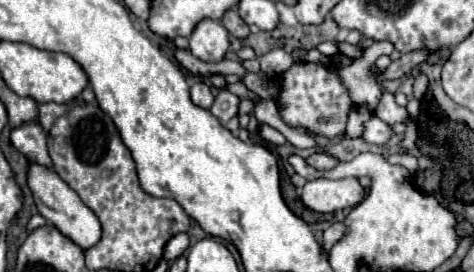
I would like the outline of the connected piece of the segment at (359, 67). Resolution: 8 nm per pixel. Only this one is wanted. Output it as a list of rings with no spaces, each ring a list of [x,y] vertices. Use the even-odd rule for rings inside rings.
[[[386,40],[382,42],[374,42],[370,48],[366,48],[362,52],[360,58],[352,60],[350,66],[344,66],[340,68],[340,78],[342,78],[342,84],[348,88],[350,92],[350,98],[360,104],[360,106],[366,106],[370,110],[374,110],[378,106],[378,100],[380,100],[380,84],[376,82],[374,74],[372,74],[372,66],[376,62],[378,56],[382,54],[390,54],[394,50],[394,46]]]

